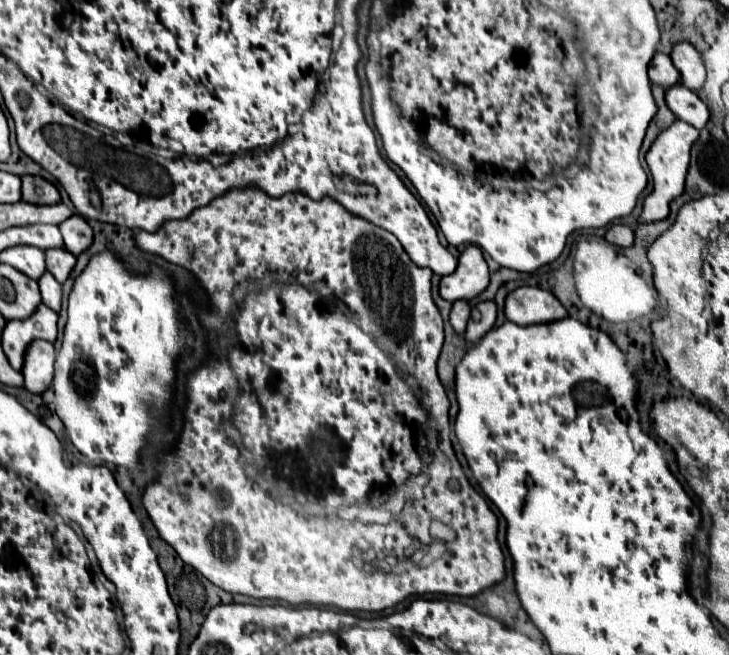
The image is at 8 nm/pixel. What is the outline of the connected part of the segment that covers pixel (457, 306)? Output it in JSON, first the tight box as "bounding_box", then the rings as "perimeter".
{"bounding_box":[451,300,469,334],"perimeter":[[[465,300],[453,302],[453,310],[451,310],[451,326],[453,326],[453,330],[457,330],[457,334],[465,334],[467,320],[469,320],[469,304],[467,304]]]}

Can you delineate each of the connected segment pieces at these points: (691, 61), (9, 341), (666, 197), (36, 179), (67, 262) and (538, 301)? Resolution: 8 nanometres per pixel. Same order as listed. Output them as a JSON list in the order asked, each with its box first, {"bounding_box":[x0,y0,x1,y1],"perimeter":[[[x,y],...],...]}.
[{"bounding_box":[671,42,705,92],"perimeter":[[[679,42],[671,52],[671,60],[681,72],[681,82],[689,90],[699,92],[705,84],[705,66],[701,54],[689,42]]]},{"bounding_box":[1,304,57,370],"perimeter":[[[45,304],[37,306],[31,318],[7,322],[3,328],[1,346],[5,356],[9,358],[9,364],[15,370],[21,370],[25,350],[29,342],[35,338],[49,340],[49,342],[55,342],[57,338],[57,312],[49,310]]]},{"bounding_box":[639,120,699,222],"perimeter":[[[675,120],[667,130],[663,130],[657,136],[657,140],[653,142],[653,146],[649,148],[649,152],[645,156],[647,166],[653,174],[653,192],[645,198],[643,214],[641,214],[639,222],[653,222],[653,220],[667,218],[669,204],[685,188],[685,174],[687,174],[687,166],[689,166],[689,154],[691,154],[691,146],[697,140],[697,136],[699,136],[699,130],[695,130],[693,126],[689,126],[687,122],[681,122],[681,120]]]},{"bounding_box":[23,176,59,204],"perimeter":[[[23,176],[23,200],[29,204],[57,204],[59,190],[41,176]]]},{"bounding_box":[45,248,75,282],"perimeter":[[[49,248],[45,250],[47,258],[47,270],[57,278],[57,282],[65,282],[69,278],[71,268],[75,266],[75,256],[69,254],[65,248]]]},{"bounding_box":[505,286,567,326],"perimeter":[[[521,286],[505,298],[505,316],[515,324],[529,326],[561,320],[567,316],[567,310],[549,290]]]}]

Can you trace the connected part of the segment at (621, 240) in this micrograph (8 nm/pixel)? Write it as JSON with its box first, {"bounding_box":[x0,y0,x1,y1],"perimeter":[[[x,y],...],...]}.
{"bounding_box":[605,224,635,248],"perimeter":[[[617,224],[617,226],[611,226],[611,228],[607,230],[605,238],[607,238],[607,242],[611,242],[611,244],[615,244],[615,246],[623,246],[623,248],[625,248],[625,246],[631,246],[631,244],[633,244],[635,234],[633,234],[633,230],[631,230],[629,226]]]}

